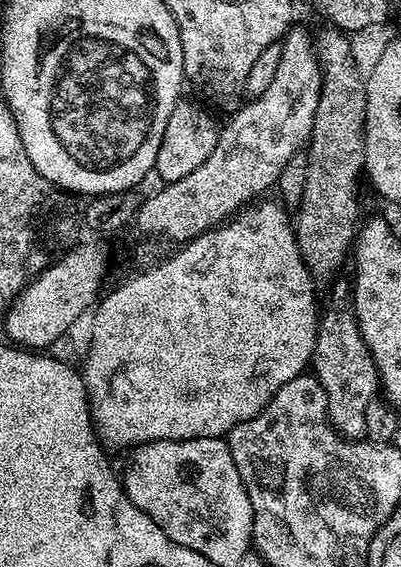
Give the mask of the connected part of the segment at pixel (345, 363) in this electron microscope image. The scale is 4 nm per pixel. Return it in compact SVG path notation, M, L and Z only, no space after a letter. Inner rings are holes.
M336 280L331 289L331 302L327 310L317 317L315 346L311 356L310 368L313 376L321 383L327 400L327 418L342 437L348 441L360 442L366 438L365 411L369 403L376 400L380 392L379 372L371 358L369 347L359 330L359 321L355 318L349 285Z

